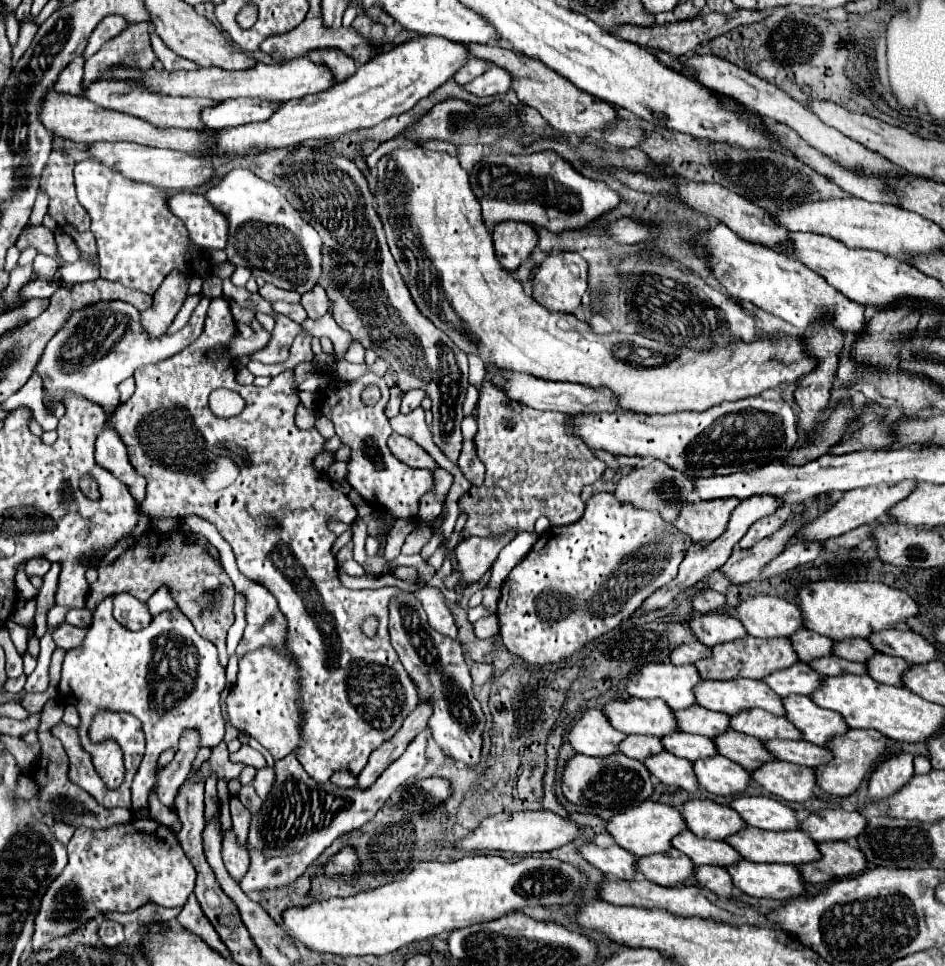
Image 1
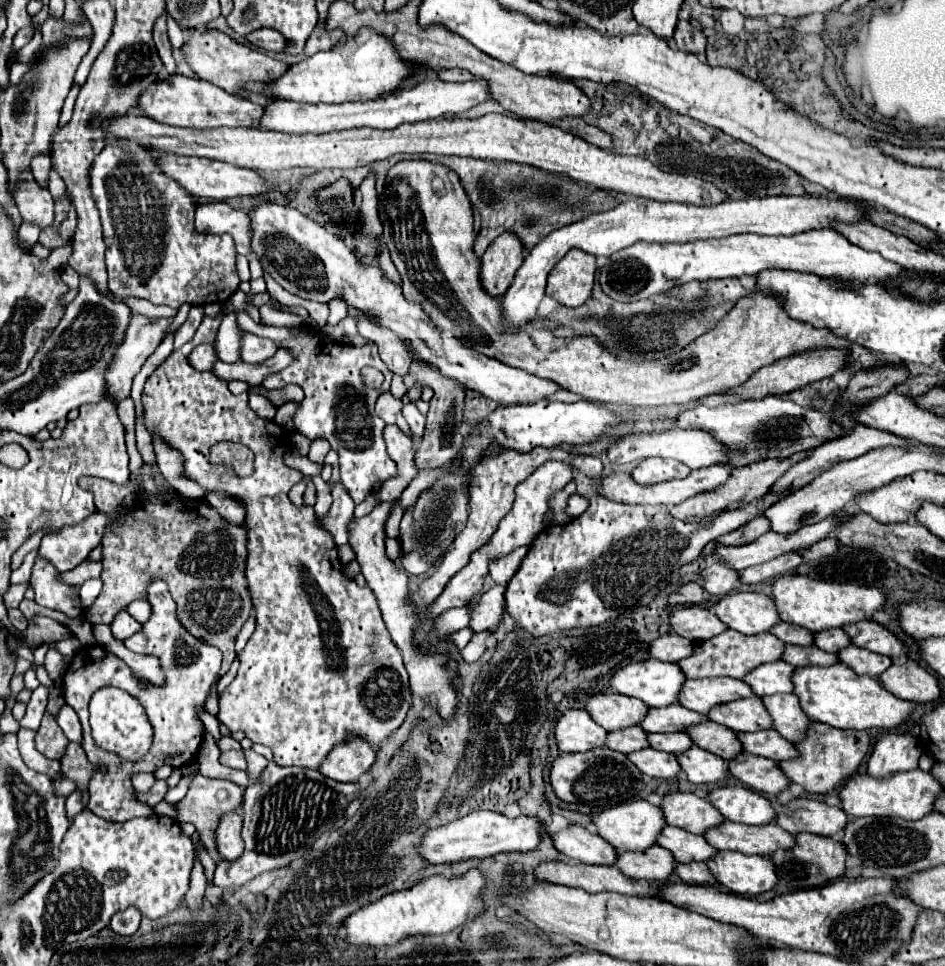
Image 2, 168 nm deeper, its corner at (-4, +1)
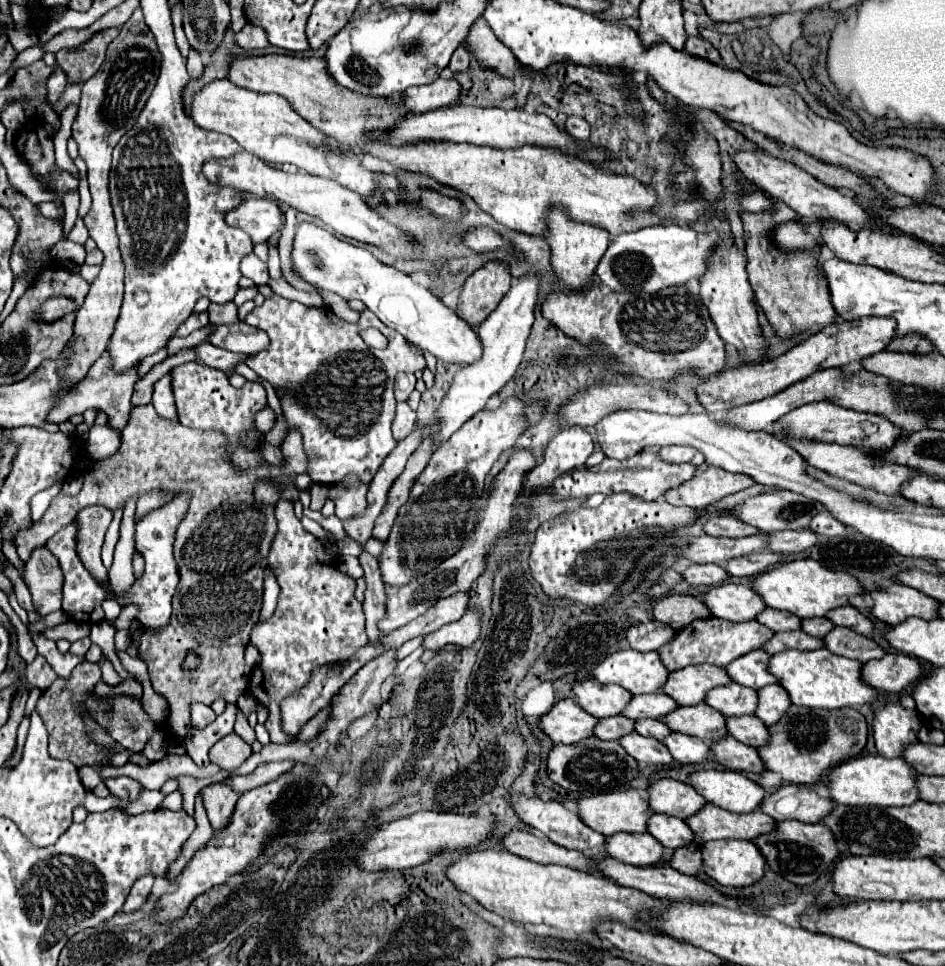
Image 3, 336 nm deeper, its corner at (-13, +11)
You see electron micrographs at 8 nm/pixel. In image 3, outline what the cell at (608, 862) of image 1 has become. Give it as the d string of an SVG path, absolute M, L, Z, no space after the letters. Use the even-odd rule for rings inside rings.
M512 792L512 798L514 798L514 810L518 812L518 816L528 826L540 830L542 834L546 834L552 842L556 842L560 846L566 846L566 848L572 848L572 850L580 850L580 852L586 852L586 854L596 854L596 850L600 850L606 844L606 836L604 834L588 828L576 812L570 812L560 802L542 802L540 798L526 798L526 796L514 794L514 792Z

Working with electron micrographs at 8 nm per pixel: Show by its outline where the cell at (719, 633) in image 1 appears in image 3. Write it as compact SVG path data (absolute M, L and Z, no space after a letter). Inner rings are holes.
M670 594L660 598L654 604L654 618L658 622L670 624L676 630L682 630L684 626L692 624L694 620L700 618L712 618L712 612L708 610L708 606L688 594Z

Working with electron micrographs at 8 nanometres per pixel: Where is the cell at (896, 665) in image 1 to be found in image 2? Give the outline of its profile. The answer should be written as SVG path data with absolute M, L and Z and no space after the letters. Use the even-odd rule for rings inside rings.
M847 646L845 650L839 650L837 656L839 662L847 664L857 674L865 674L871 678L879 678L885 672L885 668L891 666L891 658L883 654L867 652L865 648L857 648L857 646Z

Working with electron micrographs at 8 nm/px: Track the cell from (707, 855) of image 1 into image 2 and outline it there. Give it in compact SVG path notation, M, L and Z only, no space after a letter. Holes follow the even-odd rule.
M665 826L659 834L657 846L667 848L677 862L691 862L691 860L709 860L715 856L715 848L705 842L703 836L691 834L683 828Z

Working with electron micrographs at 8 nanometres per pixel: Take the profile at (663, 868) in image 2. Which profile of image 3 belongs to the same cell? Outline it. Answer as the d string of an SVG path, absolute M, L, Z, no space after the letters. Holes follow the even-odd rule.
M648 832L608 836L606 850L608 854L612 854L612 858L642 868L656 866L664 856L664 846L660 846L660 842Z

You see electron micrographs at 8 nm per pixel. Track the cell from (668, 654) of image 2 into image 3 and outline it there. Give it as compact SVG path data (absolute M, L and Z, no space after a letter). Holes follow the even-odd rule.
M664 622L638 624L638 626L632 626L626 634L630 648L638 650L638 652L658 650L664 644L668 644L670 640L674 640L674 636L676 636L676 630Z

